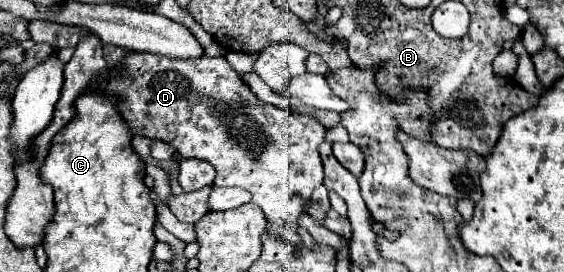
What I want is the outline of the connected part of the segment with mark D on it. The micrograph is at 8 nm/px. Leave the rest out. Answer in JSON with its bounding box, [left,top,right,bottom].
[104,52,324,250]

